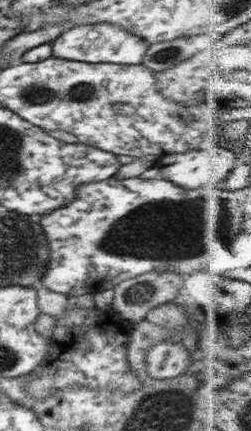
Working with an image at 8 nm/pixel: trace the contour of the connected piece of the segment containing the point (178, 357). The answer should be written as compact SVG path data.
M169 338L157 344L147 352L146 373L155 380L178 377L192 365L187 347L179 342L169 343Z

